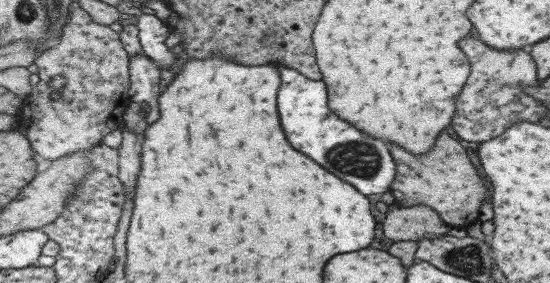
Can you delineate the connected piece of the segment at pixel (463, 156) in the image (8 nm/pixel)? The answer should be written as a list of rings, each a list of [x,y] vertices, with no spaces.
[[[443,131],[431,153],[413,155],[399,145],[391,145],[391,153],[395,153],[395,161],[399,161],[399,177],[391,187],[396,205],[413,207],[427,205],[432,207],[450,226],[465,227],[481,217],[481,203],[487,195],[487,189],[469,159],[467,149],[455,141],[447,131]]]

